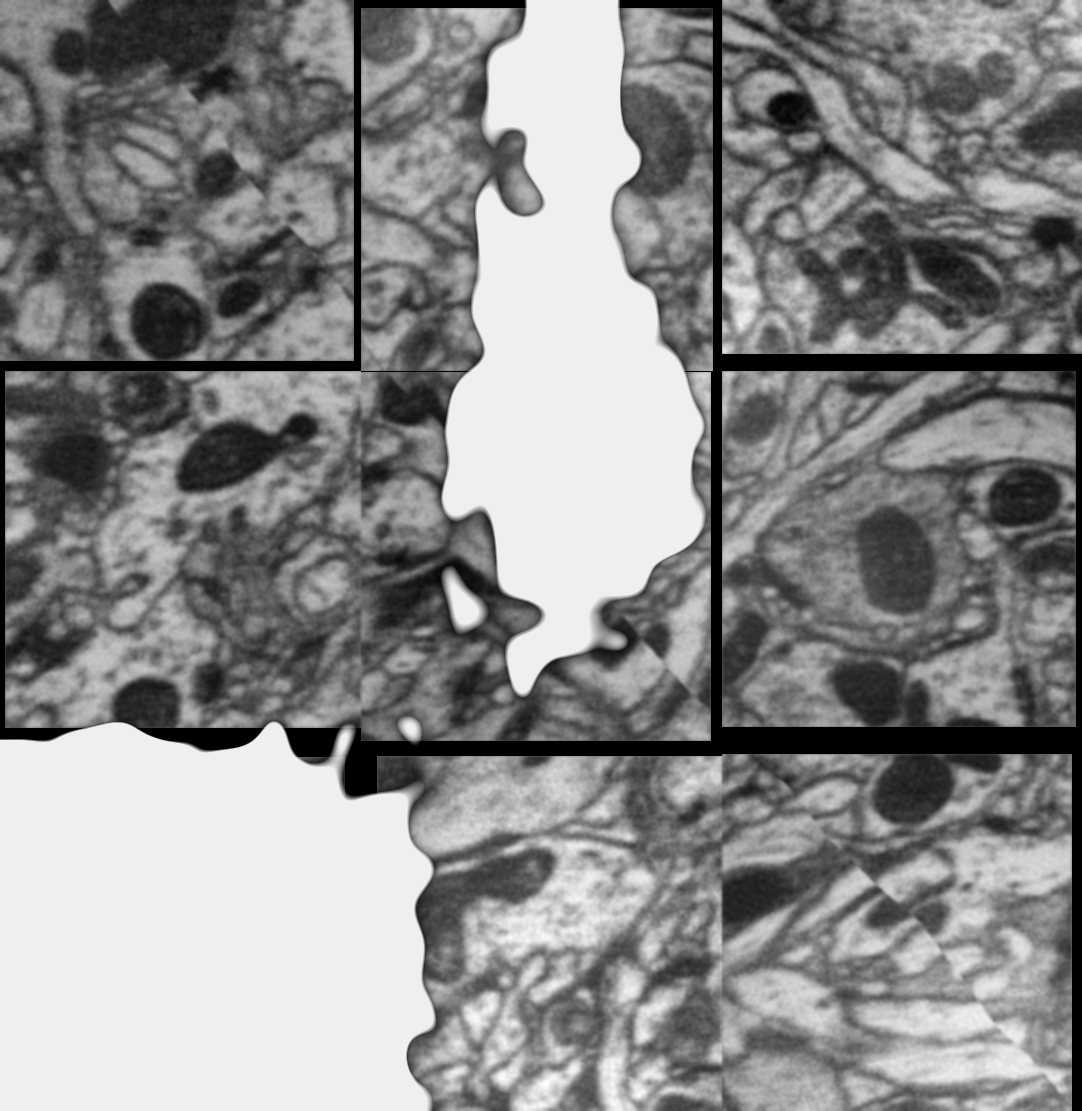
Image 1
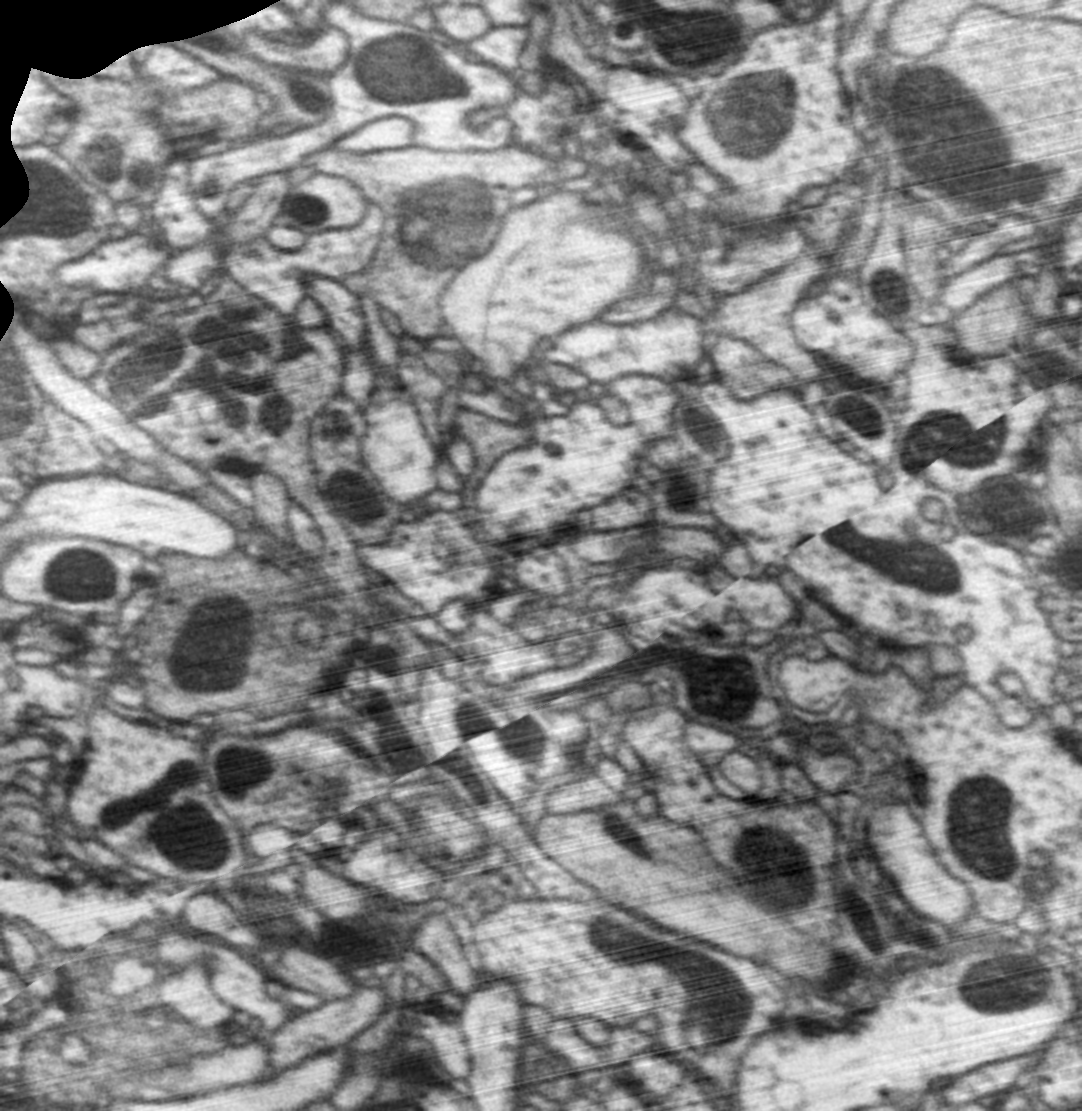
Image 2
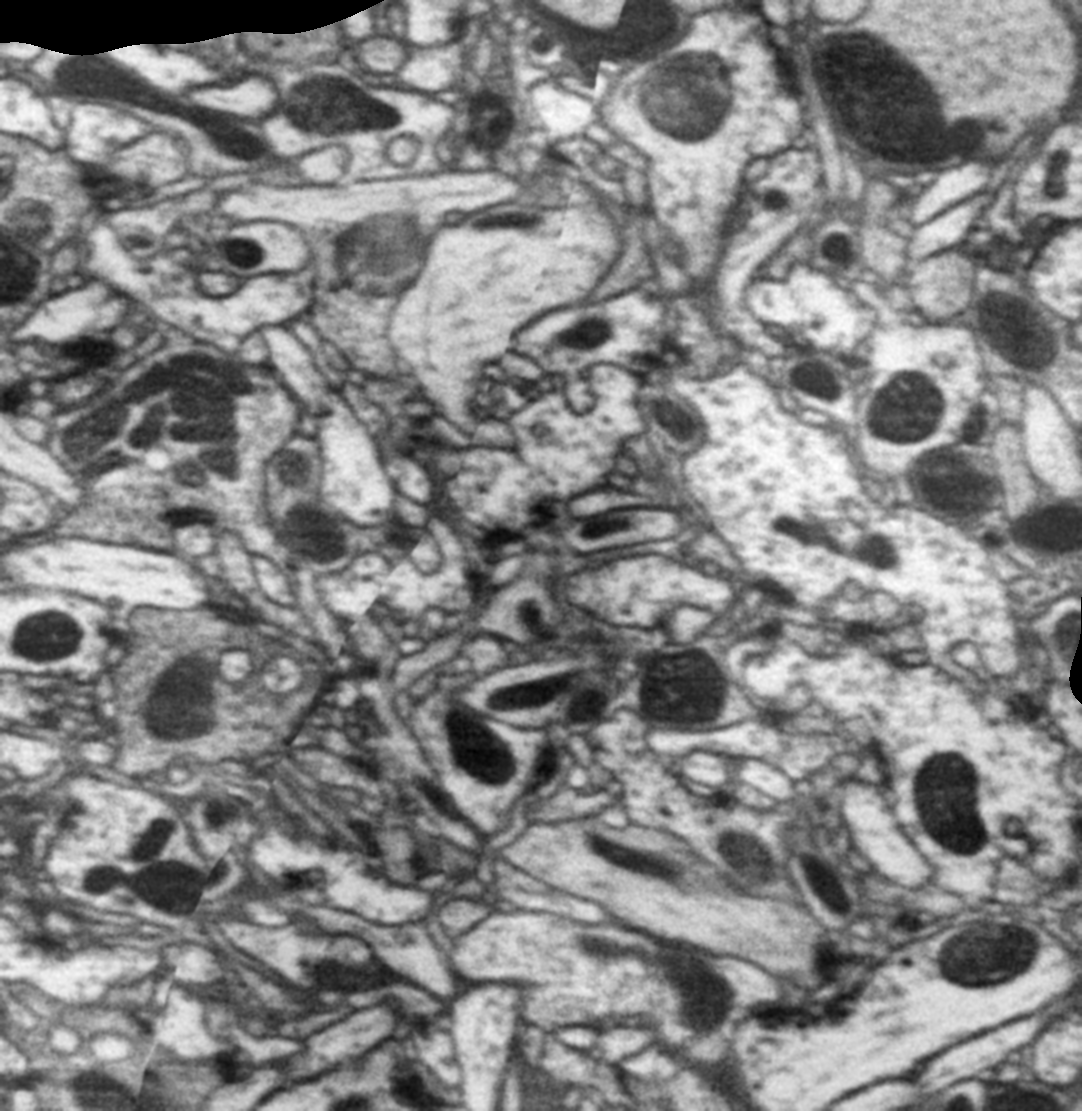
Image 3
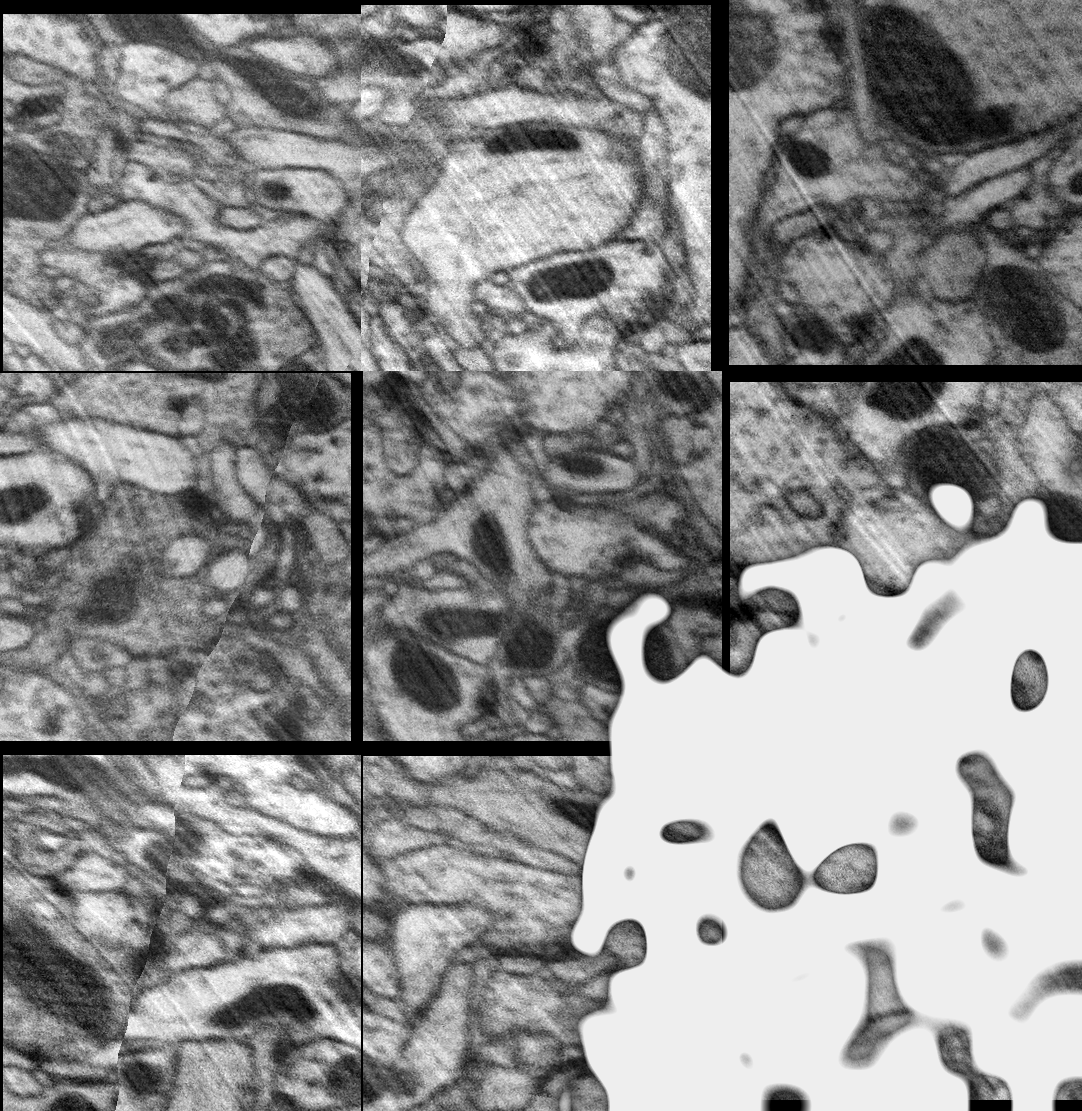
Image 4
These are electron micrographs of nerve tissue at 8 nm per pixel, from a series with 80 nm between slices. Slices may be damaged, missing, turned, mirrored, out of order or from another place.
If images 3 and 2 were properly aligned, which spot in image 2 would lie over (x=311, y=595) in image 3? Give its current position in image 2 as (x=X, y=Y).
(x=346, y=556)

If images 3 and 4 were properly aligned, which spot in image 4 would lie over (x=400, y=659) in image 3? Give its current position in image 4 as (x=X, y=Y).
(x=345, y=562)

